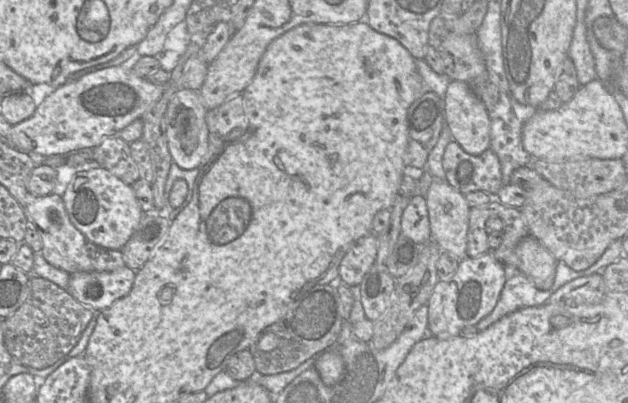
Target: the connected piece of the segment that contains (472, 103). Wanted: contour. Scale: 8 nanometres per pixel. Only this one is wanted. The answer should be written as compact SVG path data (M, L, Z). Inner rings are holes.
M452 80L444 96L445 120L453 140L471 155L490 148L490 118L482 100L459 80Z

